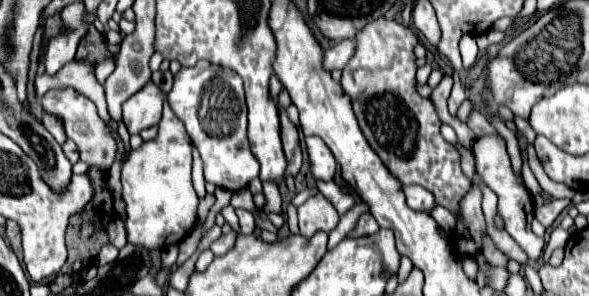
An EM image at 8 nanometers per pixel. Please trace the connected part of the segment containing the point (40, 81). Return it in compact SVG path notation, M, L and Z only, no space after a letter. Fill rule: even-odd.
M70 60L56 76L40 74L40 76L36 76L34 86L36 86L36 98L40 98L50 88L72 86L72 88L80 90L84 96L88 96L98 106L98 114L104 120L110 120L108 110L106 110L106 100L104 100L104 88L102 88L102 84L98 84L98 80L94 76L94 66L86 64L86 60L84 62Z

